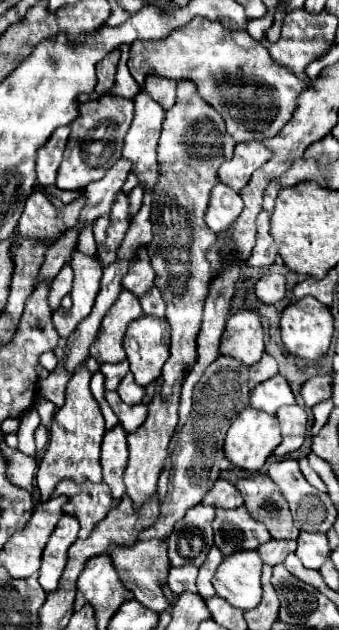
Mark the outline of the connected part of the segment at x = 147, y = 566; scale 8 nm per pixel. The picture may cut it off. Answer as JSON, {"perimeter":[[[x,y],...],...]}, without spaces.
{"perimeter":[[[149,539],[149,541],[137,541],[135,545],[129,547],[119,547],[113,545],[109,547],[107,555],[113,561],[113,567],[123,583],[123,587],[127,587],[129,591],[133,591],[133,597],[143,603],[145,607],[149,607],[151,611],[165,611],[167,607],[167,599],[161,593],[161,583],[165,583],[167,579],[167,571],[169,571],[169,557],[165,551],[165,541],[157,541],[157,539]]]}

